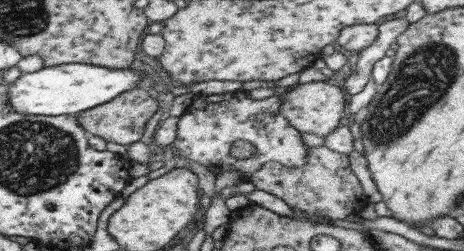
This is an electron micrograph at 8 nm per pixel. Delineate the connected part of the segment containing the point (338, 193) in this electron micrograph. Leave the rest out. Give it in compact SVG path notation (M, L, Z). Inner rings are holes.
M325 145L309 147L307 163L303 167L288 167L279 161L269 162L254 174L252 181L257 189L282 198L295 210L329 219L345 219L349 214L359 212L367 202L365 198L355 198L363 196L363 190L356 173L349 168L348 155L334 152Z

